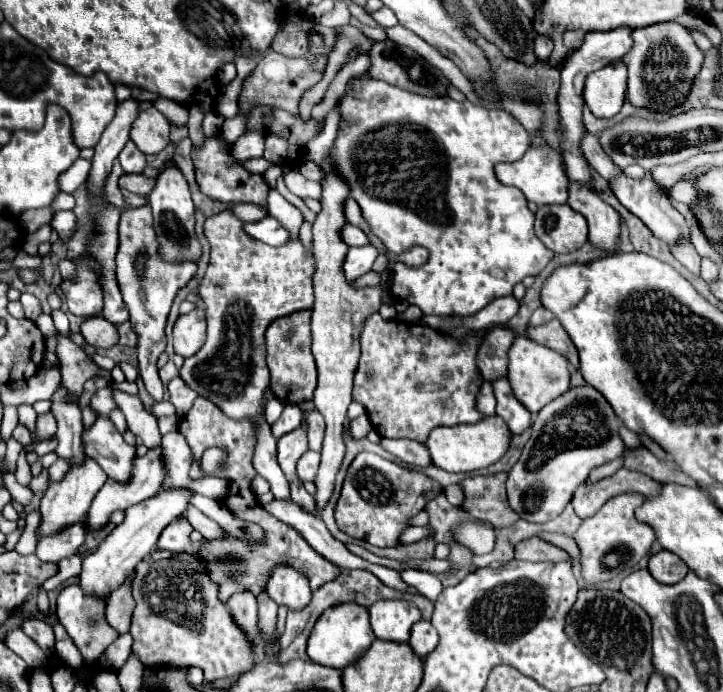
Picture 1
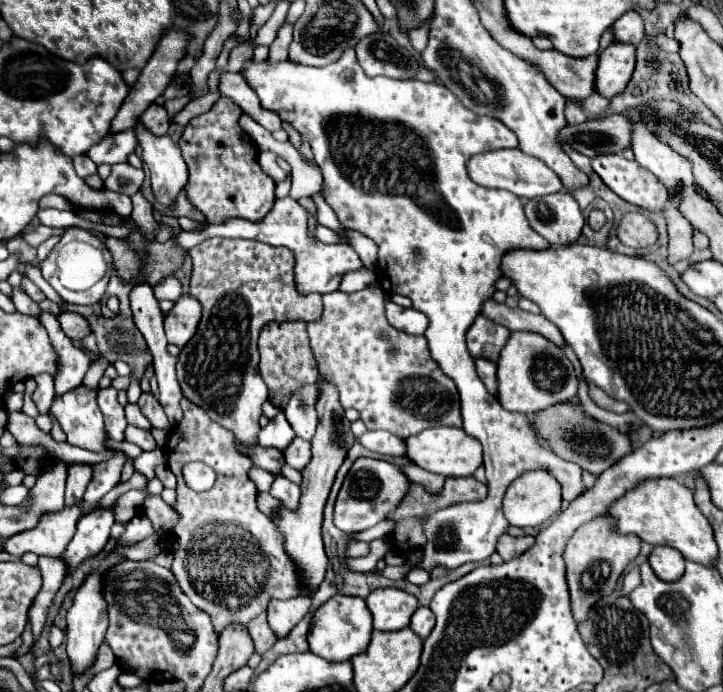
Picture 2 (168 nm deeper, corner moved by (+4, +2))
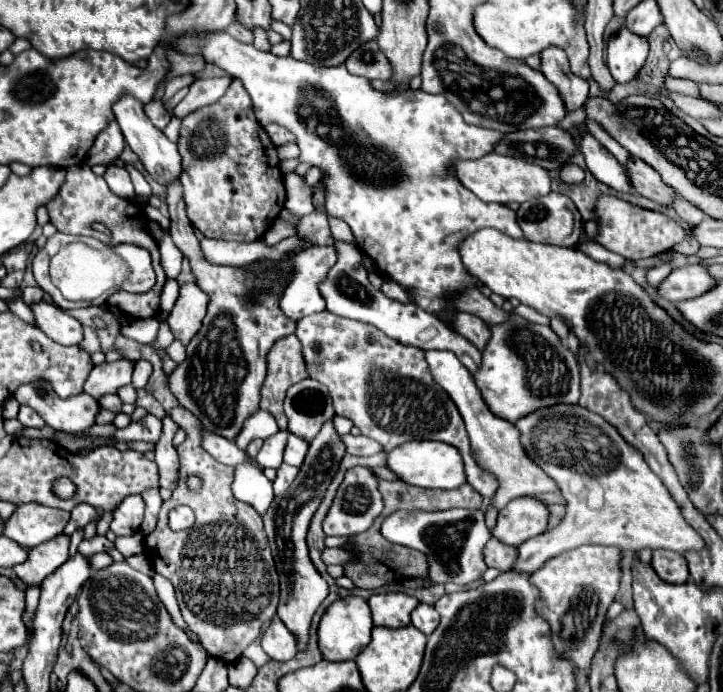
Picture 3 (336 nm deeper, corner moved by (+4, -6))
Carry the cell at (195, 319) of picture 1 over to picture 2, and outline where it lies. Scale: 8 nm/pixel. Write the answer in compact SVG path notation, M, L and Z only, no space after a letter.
M182 295L174 303L172 311L164 315L164 331L168 341L182 349L192 339L192 333L196 333L200 317L202 317L202 305L194 297Z

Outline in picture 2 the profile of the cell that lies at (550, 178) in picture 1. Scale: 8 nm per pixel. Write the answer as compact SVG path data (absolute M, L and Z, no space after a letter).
M500 149L500 151L476 155L468 163L468 175L478 185L484 185L490 189L506 189L524 199L552 195L562 189L560 179L556 177L556 173L552 173L552 169L548 169L548 165L544 161L522 153L520 149Z

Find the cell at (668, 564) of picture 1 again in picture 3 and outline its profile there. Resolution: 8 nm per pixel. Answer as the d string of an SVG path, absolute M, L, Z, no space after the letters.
M656 549L652 555L652 567L666 583L684 583L690 577L684 555L666 549Z

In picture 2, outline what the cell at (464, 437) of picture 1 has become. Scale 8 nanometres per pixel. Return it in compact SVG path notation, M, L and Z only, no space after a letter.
M430 427L422 433L416 433L406 439L408 453L406 457L412 459L418 467L438 473L444 477L468 477L482 465L482 445L474 437L468 437L460 427Z

